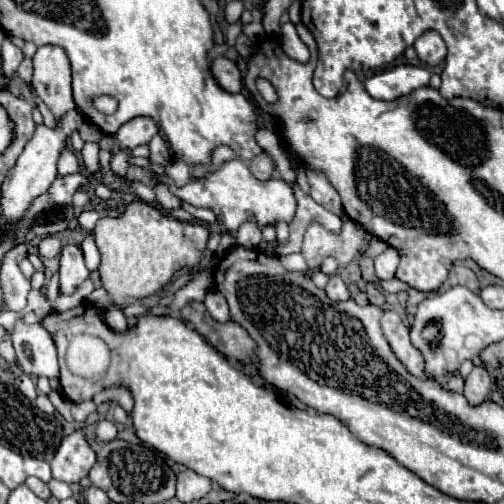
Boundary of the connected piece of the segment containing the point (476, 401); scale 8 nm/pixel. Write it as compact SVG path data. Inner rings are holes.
M484 365L474 367L472 373L466 379L466 387L464 387L464 397L470 405L480 405L486 401L488 397L488 389L490 389L490 375L484 369Z

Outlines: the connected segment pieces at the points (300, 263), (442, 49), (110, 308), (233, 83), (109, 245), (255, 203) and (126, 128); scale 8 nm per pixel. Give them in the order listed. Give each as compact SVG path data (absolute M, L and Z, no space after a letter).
M302 253L284 255L284 257L280 257L280 259L282 259L282 265L284 265L288 271L306 271L306 269L308 269Z
M426 31L422 37L418 37L414 49L418 53L418 59L430 67L442 65L446 59L446 45L436 31Z
M110 303L110 305L104 307L102 315L104 315L106 325L108 325L112 331L116 331L116 333L126 333L128 323L126 323L126 317L122 315L122 309L120 309L120 307L116 307L114 303Z
M216 57L212 61L212 75L214 79L220 83L222 89L230 91L230 93L240 93L242 84L242 75L240 69L236 67L234 61L230 61L228 57Z
M134 201L128 205L128 209L122 213L122 217L118 219L110 219L104 217L96 223L94 227L94 241L96 247L102 255L100 261L100 281L102 287L108 291L108 295L112 297L112 301L116 305L128 305L134 299L144 299L150 297L154 293L158 293L164 285L170 283L170 279L184 267L192 269L202 261L206 243L208 243L208 229L200 223L184 223L184 221L176 221L172 217L162 215L162 211L158 211L156 207L144 203L144 201Z
M240 159L226 161L218 171L208 173L206 177L202 177L194 183L188 183L182 189L176 187L174 181L168 179L168 177L160 177L160 181L166 183L176 197L192 203L194 207L212 209L216 213L218 223L232 235L246 221L254 221L262 229L262 227L274 225L278 221L290 223L294 219L294 213L296 213L296 197L294 197L294 191L290 187L290 183L286 183L284 179L260 181L250 173L248 165Z
M134 117L118 129L116 139L122 149L134 149L138 145L146 145L156 133L158 127L150 117Z

